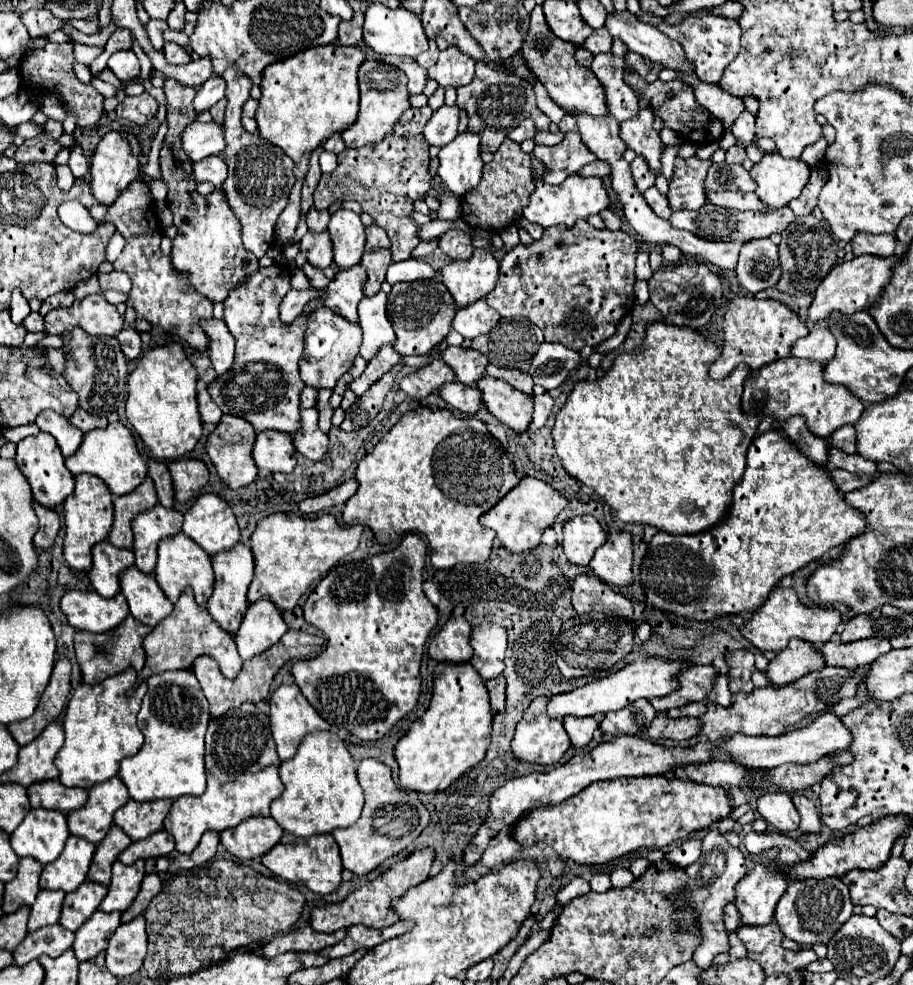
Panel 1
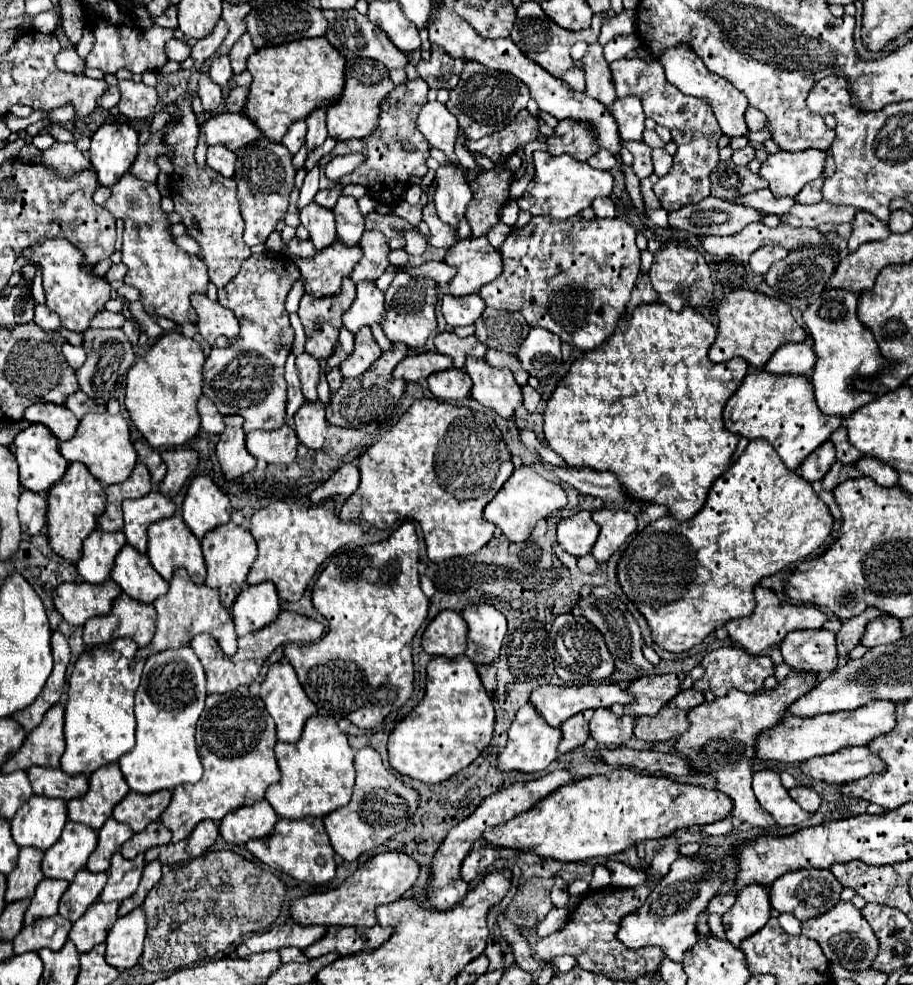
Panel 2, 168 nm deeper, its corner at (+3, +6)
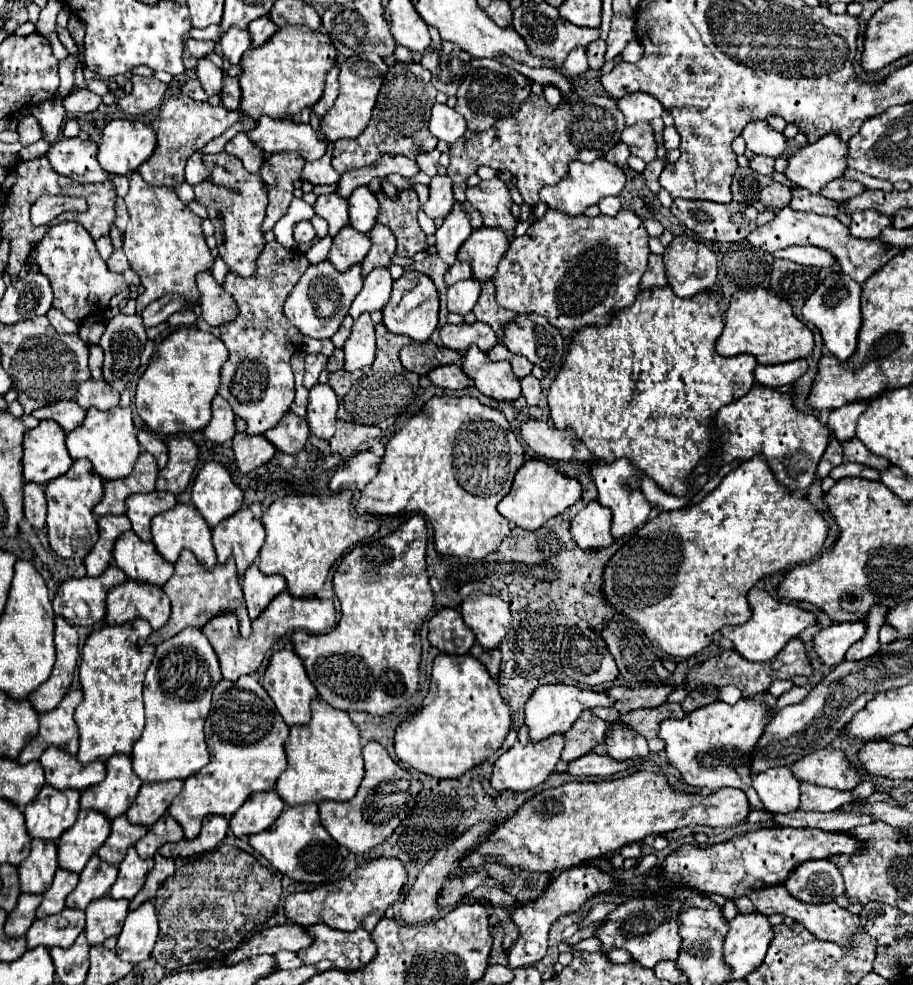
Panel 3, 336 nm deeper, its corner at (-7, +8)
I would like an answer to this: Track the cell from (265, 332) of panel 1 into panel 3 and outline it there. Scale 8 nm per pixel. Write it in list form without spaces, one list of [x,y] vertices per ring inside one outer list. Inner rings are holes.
[[[271,241],[257,259],[256,273],[252,277],[242,279],[228,273],[224,281],[224,289],[238,303],[238,317],[220,327],[220,339],[228,349],[228,359],[222,365],[218,395],[230,403],[234,415],[248,423],[250,435],[262,435],[276,425],[280,417],[290,411],[290,403],[294,401],[290,357],[302,345],[302,333],[284,317],[284,301],[310,265],[307,257],[299,253]],[[286,255],[294,257],[284,259]]]

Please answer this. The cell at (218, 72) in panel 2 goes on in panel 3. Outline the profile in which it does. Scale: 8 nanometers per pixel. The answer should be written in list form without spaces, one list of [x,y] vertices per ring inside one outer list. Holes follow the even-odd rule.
[[[236,27],[228,29],[228,33],[220,39],[222,45],[222,55],[230,65],[238,65],[242,55],[250,49],[250,35],[248,31],[240,31]]]

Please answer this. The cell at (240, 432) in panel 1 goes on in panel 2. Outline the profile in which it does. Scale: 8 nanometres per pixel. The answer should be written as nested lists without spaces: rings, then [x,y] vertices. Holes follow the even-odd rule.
[[[228,415],[224,417],[226,429],[220,435],[220,441],[216,445],[216,455],[222,465],[222,471],[226,479],[236,479],[250,469],[254,469],[256,459],[248,453],[244,445],[244,431],[242,431],[242,417]]]

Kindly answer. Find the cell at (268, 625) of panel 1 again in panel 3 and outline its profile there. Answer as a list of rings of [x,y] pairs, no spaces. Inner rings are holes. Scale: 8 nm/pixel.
[[[250,565],[250,569],[244,573],[242,589],[248,615],[254,621],[270,605],[270,601],[286,589],[286,581],[280,575],[262,575],[256,565]]]

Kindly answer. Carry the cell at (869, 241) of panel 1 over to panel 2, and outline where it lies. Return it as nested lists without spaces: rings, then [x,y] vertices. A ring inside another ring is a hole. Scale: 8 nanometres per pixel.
[[[866,211],[858,213],[852,221],[852,235],[848,239],[848,249],[854,251],[858,249],[858,245],[866,243],[866,241],[874,241],[874,239],[886,239],[890,235],[888,225],[880,223],[880,219],[876,219],[874,215],[868,215]]]

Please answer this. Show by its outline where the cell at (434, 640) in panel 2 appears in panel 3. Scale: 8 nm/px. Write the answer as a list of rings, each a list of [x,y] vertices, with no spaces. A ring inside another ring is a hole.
[[[444,607],[430,619],[428,641],[440,653],[466,655],[476,637],[472,637],[472,631],[468,629],[468,625],[464,625],[464,619],[456,609]]]

